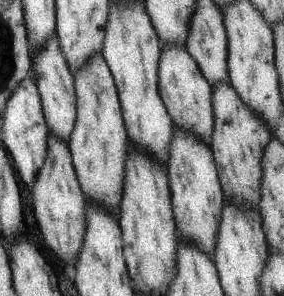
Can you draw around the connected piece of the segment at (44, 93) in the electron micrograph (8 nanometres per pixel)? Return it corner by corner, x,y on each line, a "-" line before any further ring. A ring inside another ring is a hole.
55,34
47,38
30,57
30,69
26,75
35,85
49,132
67,142
74,121
73,81
72,73
63,58
59,41

